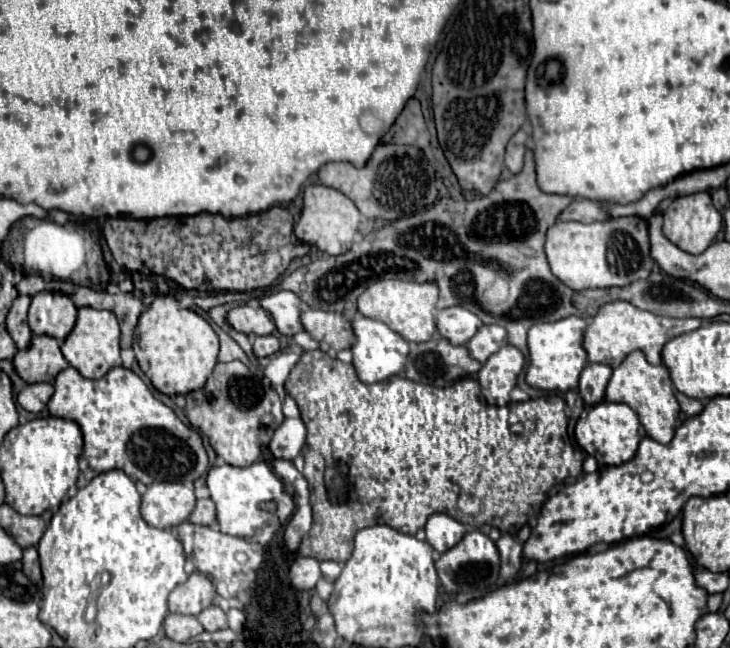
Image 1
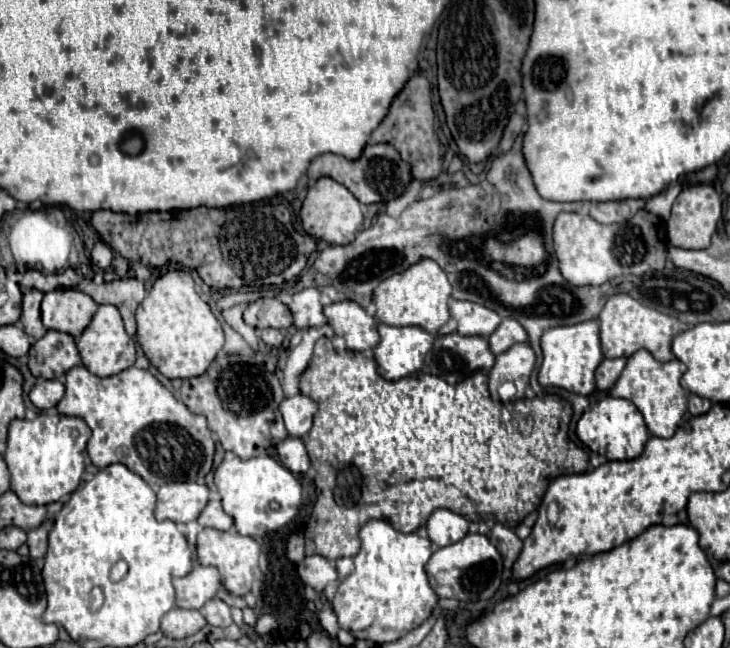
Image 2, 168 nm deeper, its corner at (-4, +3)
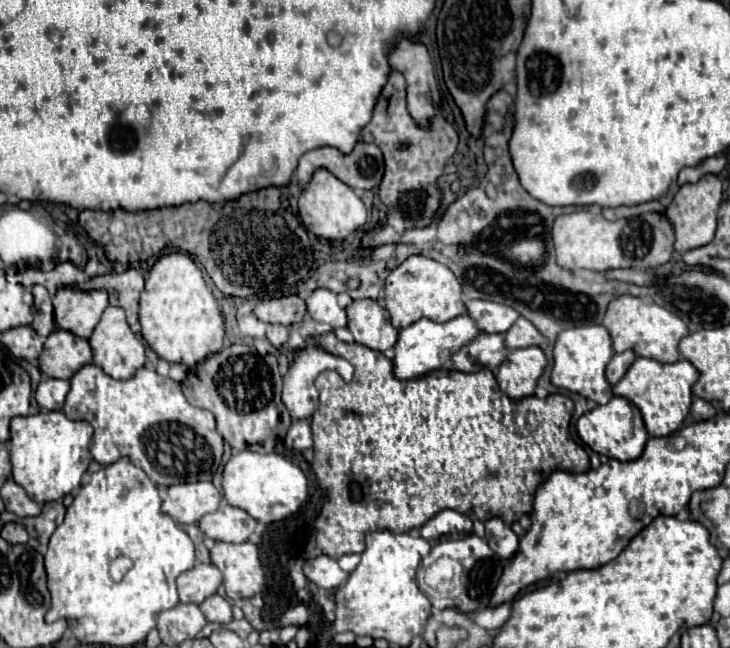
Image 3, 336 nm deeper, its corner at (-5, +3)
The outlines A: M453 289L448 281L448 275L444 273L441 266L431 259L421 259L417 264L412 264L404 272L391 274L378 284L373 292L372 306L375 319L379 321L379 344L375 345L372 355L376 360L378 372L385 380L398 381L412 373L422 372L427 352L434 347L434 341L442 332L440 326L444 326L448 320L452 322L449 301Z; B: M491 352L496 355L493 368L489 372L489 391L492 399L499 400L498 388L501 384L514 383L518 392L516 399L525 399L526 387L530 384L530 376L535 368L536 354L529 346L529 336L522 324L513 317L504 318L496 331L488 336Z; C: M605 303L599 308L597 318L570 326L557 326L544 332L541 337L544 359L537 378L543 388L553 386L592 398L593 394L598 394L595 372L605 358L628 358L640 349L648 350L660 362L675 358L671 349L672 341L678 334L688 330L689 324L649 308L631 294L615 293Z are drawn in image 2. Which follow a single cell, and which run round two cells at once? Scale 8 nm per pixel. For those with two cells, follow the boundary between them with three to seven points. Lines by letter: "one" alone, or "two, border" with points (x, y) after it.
A: two, border (379, 323), (383, 322), (396, 326), (417, 325), (428, 331), (439, 333)
B: two, border (528, 343), (514, 343), (496, 355)
C: two, border (596, 318), (599, 328), (600, 347), (604, 358)

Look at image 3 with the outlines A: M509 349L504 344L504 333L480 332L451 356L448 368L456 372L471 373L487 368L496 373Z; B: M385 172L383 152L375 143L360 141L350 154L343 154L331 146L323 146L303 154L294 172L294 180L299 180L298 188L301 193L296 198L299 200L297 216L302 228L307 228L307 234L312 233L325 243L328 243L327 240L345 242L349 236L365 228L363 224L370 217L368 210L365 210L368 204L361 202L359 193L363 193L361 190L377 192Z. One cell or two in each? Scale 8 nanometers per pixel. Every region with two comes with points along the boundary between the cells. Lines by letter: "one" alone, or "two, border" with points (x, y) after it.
A: one
B: two, border (300, 190), (306, 185), (311, 176), (322, 167), (359, 192)

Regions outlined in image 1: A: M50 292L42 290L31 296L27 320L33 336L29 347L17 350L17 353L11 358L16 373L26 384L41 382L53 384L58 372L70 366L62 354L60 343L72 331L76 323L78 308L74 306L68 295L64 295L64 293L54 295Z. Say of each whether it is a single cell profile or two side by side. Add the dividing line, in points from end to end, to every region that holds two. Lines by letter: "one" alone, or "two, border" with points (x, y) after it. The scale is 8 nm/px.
A: two, border (33, 335), (47, 334), (60, 342)

